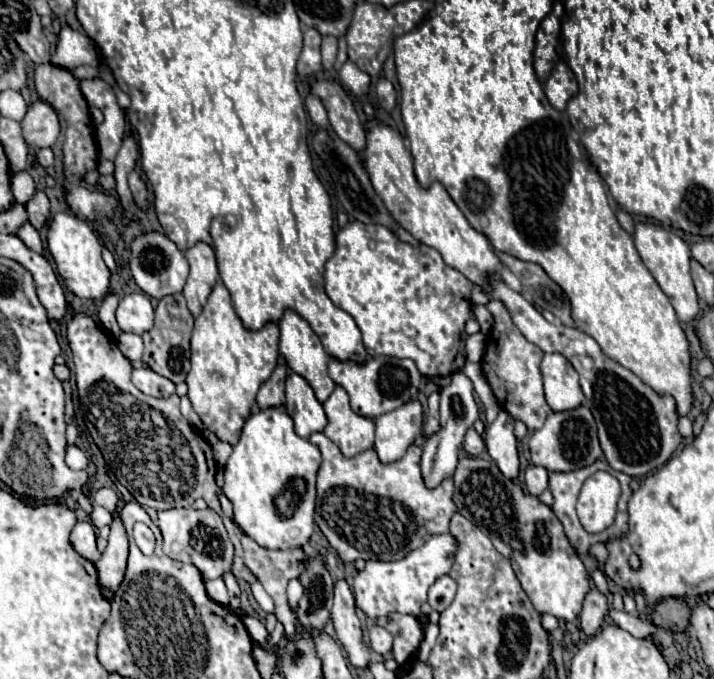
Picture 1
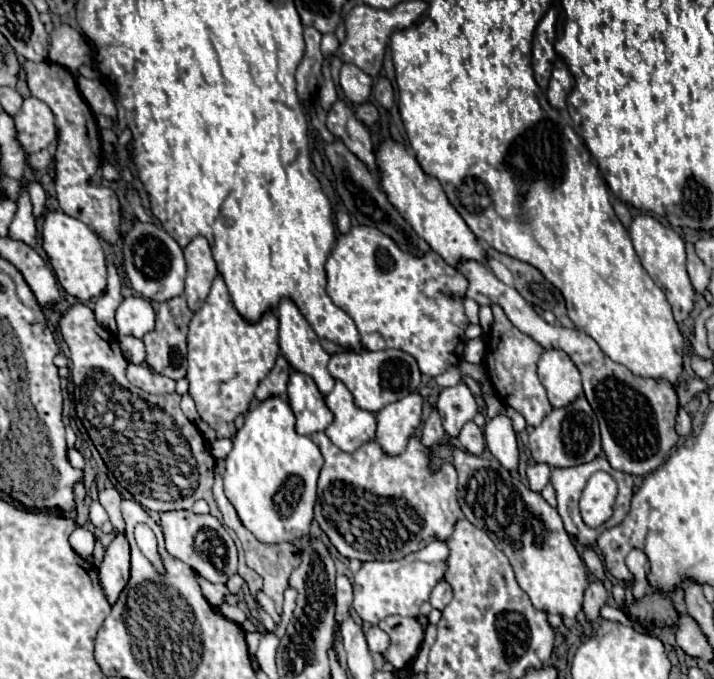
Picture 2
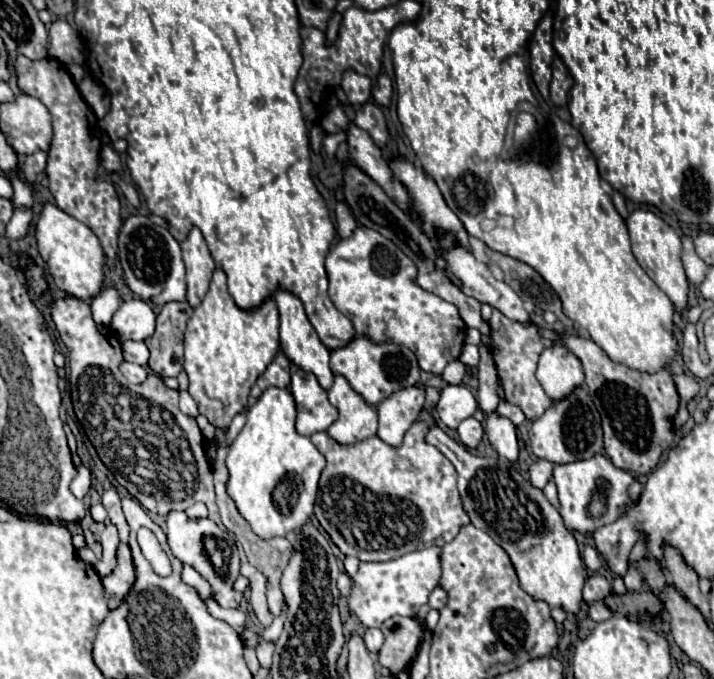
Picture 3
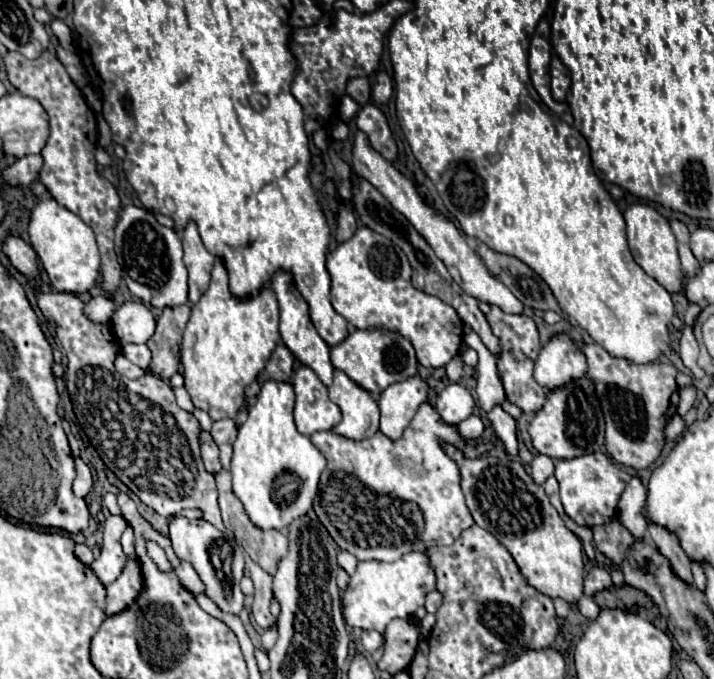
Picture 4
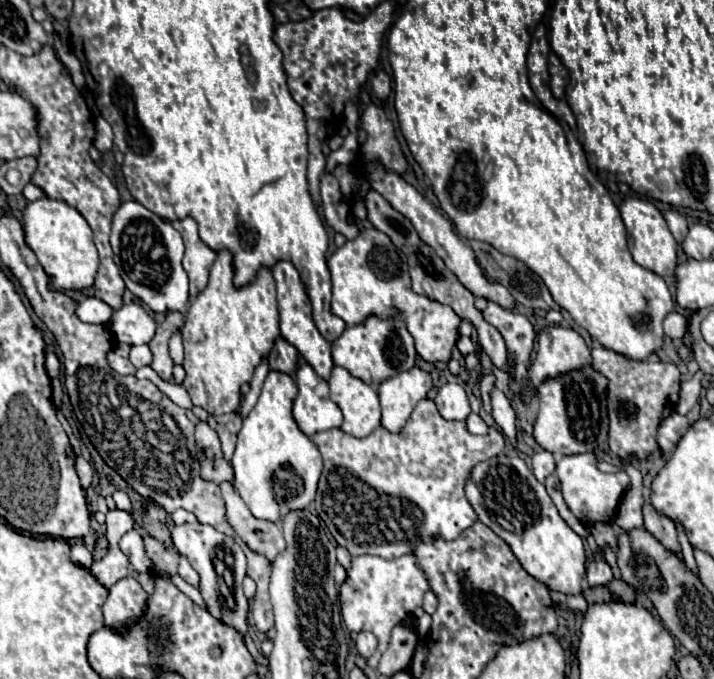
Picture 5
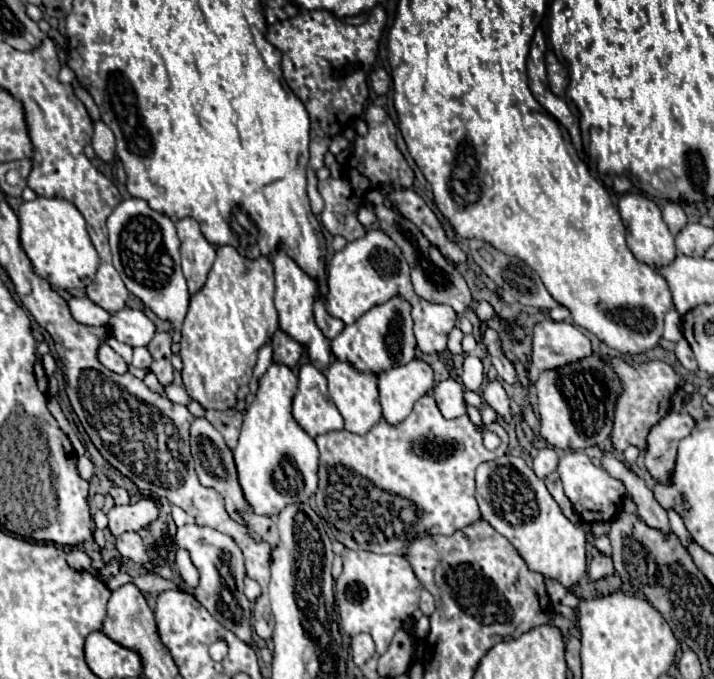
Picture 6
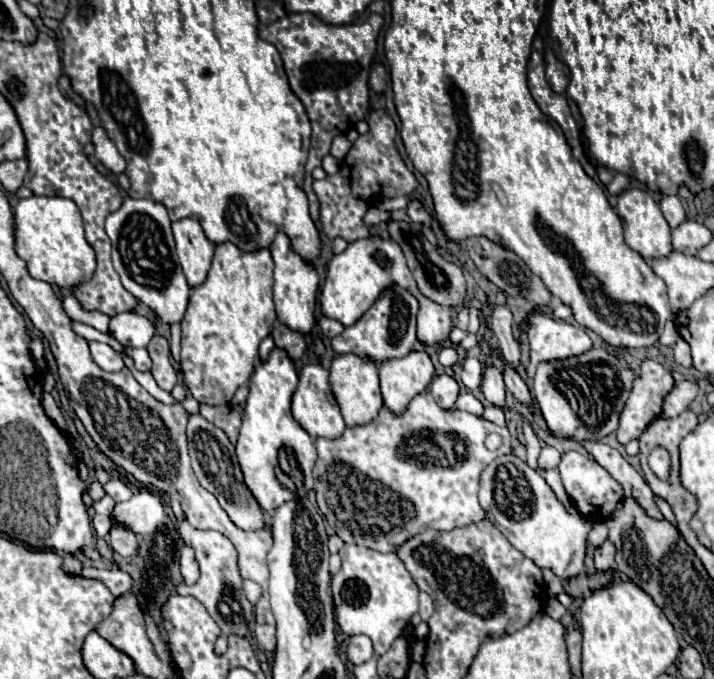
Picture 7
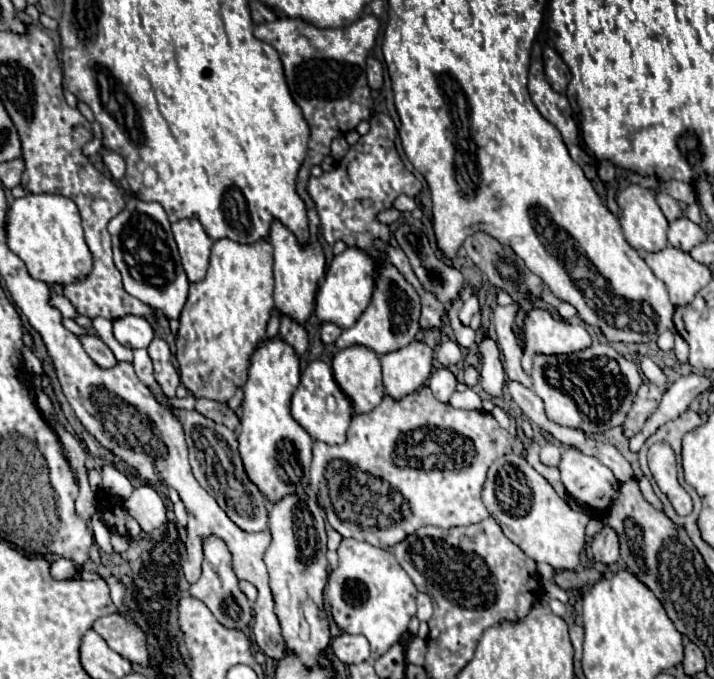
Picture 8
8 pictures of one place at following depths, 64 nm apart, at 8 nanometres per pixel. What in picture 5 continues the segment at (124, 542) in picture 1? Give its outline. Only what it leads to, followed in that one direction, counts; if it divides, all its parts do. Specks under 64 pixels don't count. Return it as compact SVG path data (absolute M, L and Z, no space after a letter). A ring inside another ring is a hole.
M126 576L110 588L110 596L104 604L106 626L114 632L124 632L134 626L148 610L148 594L142 590L136 578Z

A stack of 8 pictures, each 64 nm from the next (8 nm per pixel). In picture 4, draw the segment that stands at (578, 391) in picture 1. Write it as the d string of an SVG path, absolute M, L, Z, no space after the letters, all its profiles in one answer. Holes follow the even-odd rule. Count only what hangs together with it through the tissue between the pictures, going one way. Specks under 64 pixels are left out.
M554 334L542 348L534 364L534 380L542 388L558 388L588 370L586 356L568 334Z

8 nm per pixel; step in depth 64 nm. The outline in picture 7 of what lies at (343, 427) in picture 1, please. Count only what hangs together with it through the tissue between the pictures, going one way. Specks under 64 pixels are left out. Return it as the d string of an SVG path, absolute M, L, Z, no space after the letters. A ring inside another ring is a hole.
M358 354L334 356L330 366L330 386L348 426L366 424L376 418L382 406L382 396L380 396L380 382L378 382L378 366L372 360L362 358Z

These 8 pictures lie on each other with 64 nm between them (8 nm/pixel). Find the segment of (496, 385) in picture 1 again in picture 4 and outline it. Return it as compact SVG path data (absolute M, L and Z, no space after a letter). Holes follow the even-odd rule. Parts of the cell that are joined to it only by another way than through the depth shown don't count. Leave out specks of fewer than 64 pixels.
M498 306L490 308L490 312L486 314L486 320L490 320L492 332L502 342L502 354L498 356L498 372L502 376L506 400L516 404L524 412L538 412L546 400L546 392L532 378L534 360L540 350L540 336L538 336L538 328L536 328L534 320L524 314L506 314Z

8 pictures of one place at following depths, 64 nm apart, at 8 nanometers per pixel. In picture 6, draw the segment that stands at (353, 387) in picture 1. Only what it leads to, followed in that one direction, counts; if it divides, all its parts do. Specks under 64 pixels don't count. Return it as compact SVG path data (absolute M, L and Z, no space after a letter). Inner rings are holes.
M392 296L388 302L374 306L352 326L346 326L332 342L332 352L338 360L352 362L362 372L388 370L398 364L406 364L414 358L416 338L414 338L414 320L412 320L412 304L404 296Z

